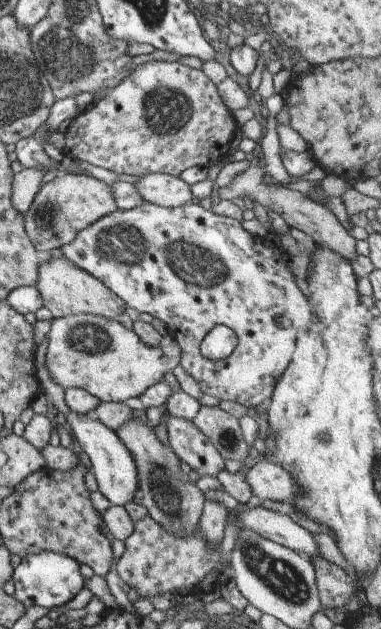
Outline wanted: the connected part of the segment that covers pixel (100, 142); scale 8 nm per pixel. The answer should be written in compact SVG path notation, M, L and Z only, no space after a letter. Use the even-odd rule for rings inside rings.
M148 61L134 67L105 97L78 113L64 132L64 156L85 161L114 172L142 176L164 173L179 177L189 167L210 167L229 151L236 127L231 112L224 106L212 81L198 69L180 62Z

